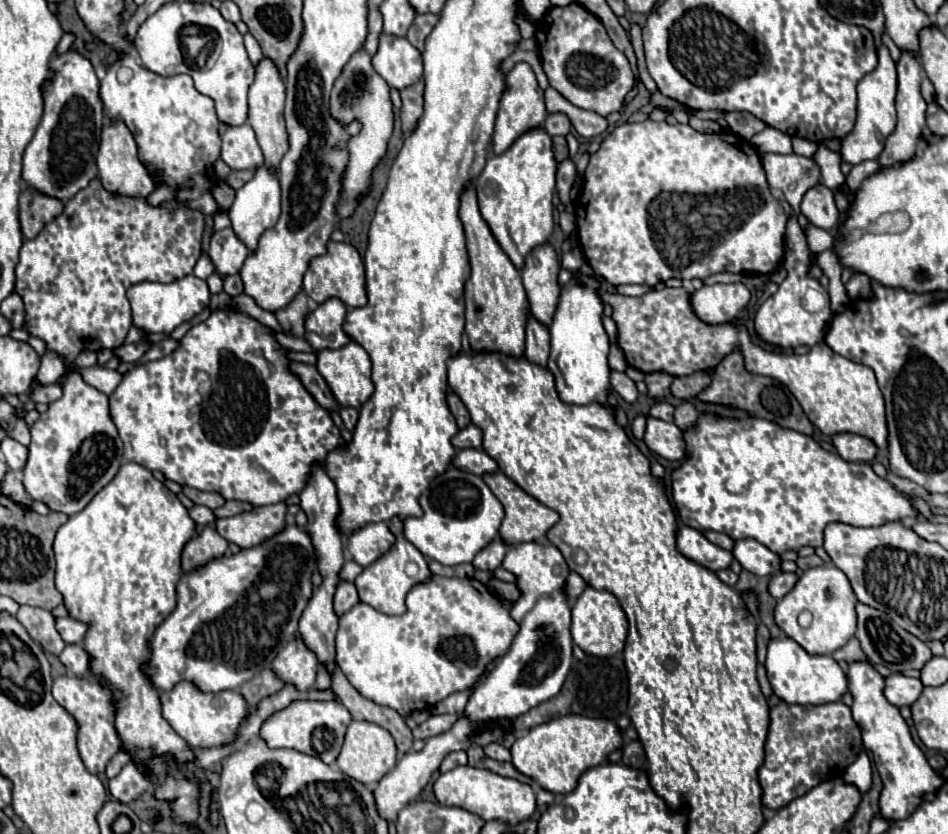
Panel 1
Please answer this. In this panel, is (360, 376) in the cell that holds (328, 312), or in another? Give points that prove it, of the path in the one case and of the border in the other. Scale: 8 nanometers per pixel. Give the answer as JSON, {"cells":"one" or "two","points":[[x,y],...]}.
{"cells":"two","points":[[317,352],[326,349],[341,349],[342,347],[345,347],[351,340]]}

